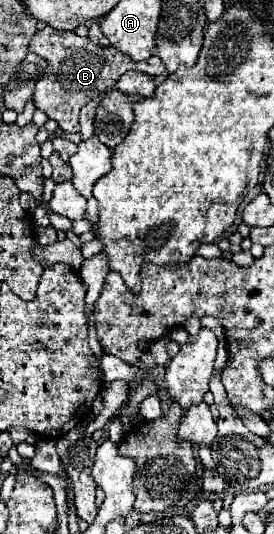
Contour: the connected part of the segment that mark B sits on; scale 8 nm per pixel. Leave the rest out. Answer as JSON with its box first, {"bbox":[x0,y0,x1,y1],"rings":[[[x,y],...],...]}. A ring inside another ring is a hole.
{"bbox":[30,26,164,132],"rings":[[[50,26],[38,30],[34,38],[30,40],[30,50],[38,56],[48,60],[50,74],[44,74],[34,90],[34,104],[38,110],[46,112],[48,118],[56,120],[58,126],[64,132],[78,132],[78,112],[84,104],[88,104],[92,98],[100,96],[102,92],[108,92],[114,88],[114,82],[128,70],[146,72],[150,76],[162,74],[164,62],[158,56],[150,56],[144,62],[134,62],[130,56],[118,52],[116,48],[100,48],[98,44],[90,42],[88,38],[80,38],[76,32],[60,32]]]}

